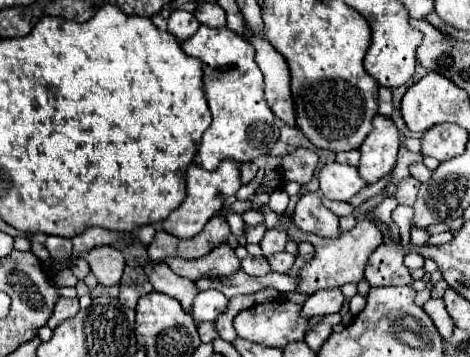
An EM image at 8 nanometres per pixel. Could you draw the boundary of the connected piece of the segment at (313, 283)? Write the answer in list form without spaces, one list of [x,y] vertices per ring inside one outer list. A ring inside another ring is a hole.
[[[372,220],[358,222],[356,228],[352,228],[350,232],[343,232],[338,238],[318,238],[314,234],[302,234],[294,228],[292,222],[288,222],[288,236],[304,238],[315,248],[314,258],[300,270],[300,286],[296,288],[296,292],[308,296],[318,290],[330,290],[330,288],[340,288],[342,284],[359,283],[364,278],[364,268],[370,254],[382,244],[382,232],[376,228]]]

